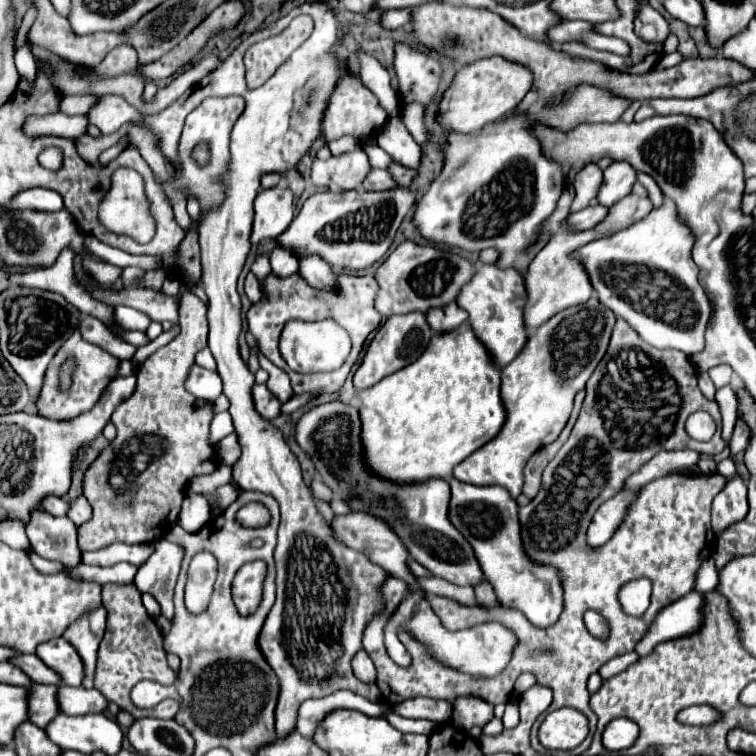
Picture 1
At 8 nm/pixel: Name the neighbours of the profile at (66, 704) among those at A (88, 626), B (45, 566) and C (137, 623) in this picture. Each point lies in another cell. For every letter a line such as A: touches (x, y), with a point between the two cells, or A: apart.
A: touches (86, 688)
B: apart
C: touches (101, 694)

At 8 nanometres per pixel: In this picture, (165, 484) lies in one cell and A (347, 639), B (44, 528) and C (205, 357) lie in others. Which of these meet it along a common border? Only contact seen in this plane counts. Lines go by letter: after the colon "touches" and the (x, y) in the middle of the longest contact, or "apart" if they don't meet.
A: touches (208, 324)
B: touches (76, 540)
C: touches (197, 353)

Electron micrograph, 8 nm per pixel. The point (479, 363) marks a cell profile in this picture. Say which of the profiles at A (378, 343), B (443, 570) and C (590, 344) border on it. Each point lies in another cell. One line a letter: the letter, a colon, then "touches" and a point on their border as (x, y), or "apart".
A: touches (400, 368)
B: touches (376, 472)
C: touches (497, 433)

